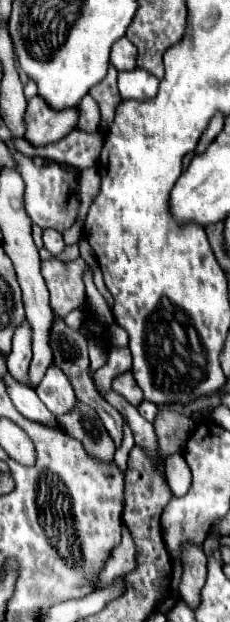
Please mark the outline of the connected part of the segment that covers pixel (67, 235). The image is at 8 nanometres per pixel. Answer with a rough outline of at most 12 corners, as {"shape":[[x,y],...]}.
{"shape":[[76,221],[63,233],[65,244],[77,243],[84,223]]}

